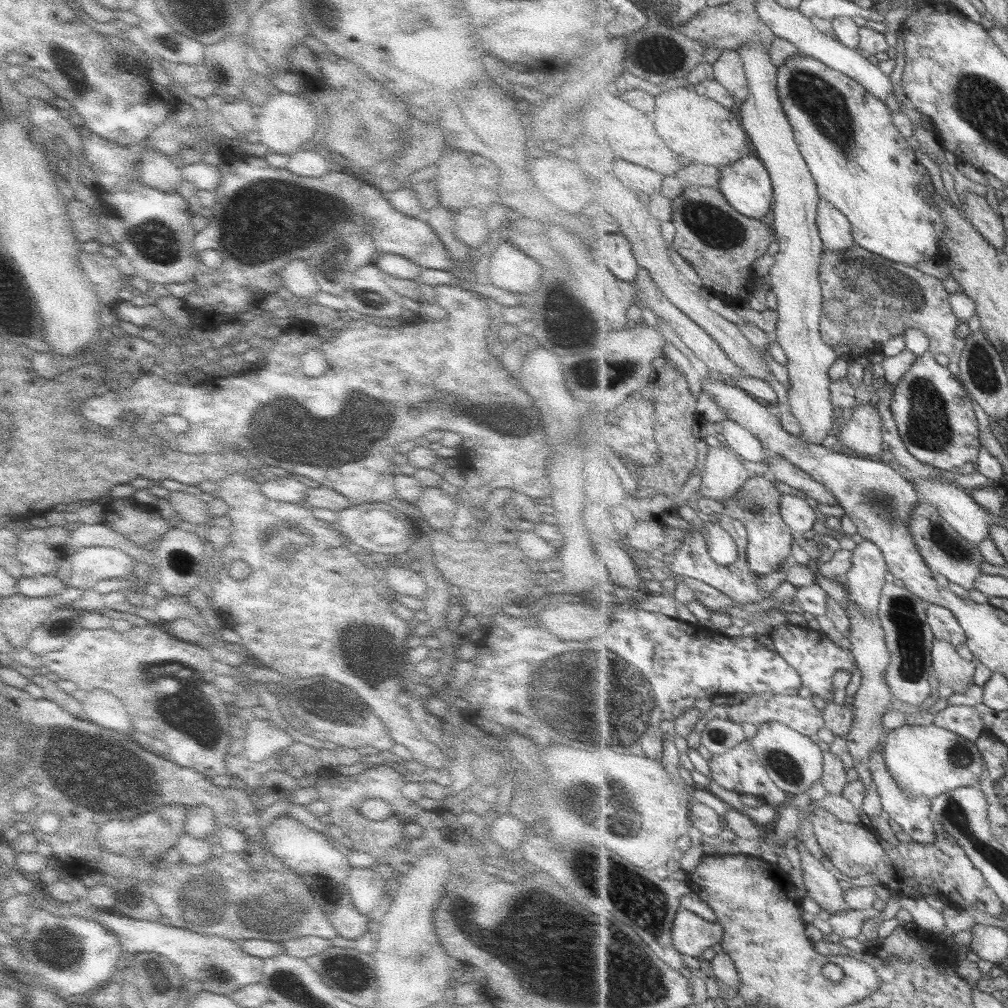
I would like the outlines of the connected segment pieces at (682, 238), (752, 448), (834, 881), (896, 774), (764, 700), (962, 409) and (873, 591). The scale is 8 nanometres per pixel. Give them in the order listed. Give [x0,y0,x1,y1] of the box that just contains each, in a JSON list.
[[672,187,778,304],[718,418,775,463],[797,840,850,915],[883,722,987,801],[706,694,827,737],[889,352,983,472],[846,541,889,618]]

